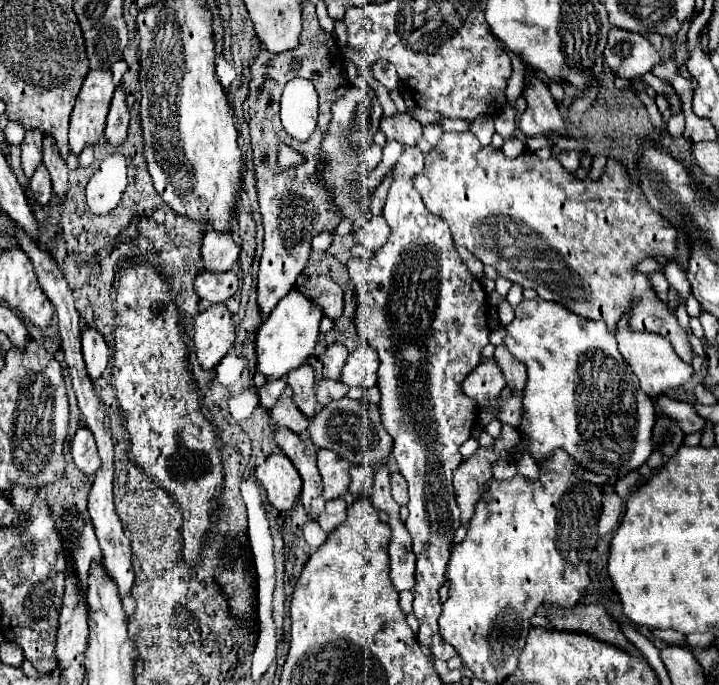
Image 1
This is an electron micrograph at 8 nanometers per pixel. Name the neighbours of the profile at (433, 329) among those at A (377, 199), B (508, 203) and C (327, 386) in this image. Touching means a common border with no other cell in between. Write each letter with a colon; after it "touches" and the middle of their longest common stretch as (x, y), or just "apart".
A: touches (385, 201)
B: touches (427, 208)
C: apart

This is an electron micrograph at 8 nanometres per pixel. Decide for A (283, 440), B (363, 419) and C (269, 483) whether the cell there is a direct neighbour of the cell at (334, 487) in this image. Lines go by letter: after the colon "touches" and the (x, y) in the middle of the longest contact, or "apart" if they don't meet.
A: touches (319, 472)
B: touches (336, 453)
C: apart

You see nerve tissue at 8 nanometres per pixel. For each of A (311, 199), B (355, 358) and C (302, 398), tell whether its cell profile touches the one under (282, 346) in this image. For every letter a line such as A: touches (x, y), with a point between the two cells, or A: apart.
A: touches (277, 303)
B: apart
C: touches (295, 368)

